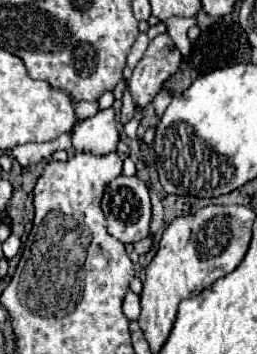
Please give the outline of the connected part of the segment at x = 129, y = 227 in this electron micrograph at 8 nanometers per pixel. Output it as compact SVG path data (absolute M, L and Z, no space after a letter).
M120 175L114 181L110 181L104 189L104 197L102 197L102 211L108 223L108 233L120 241L120 243L136 243L142 241L148 231L150 231L150 197L148 197L148 189L146 183L140 181L136 175L134 177L126 177Z

